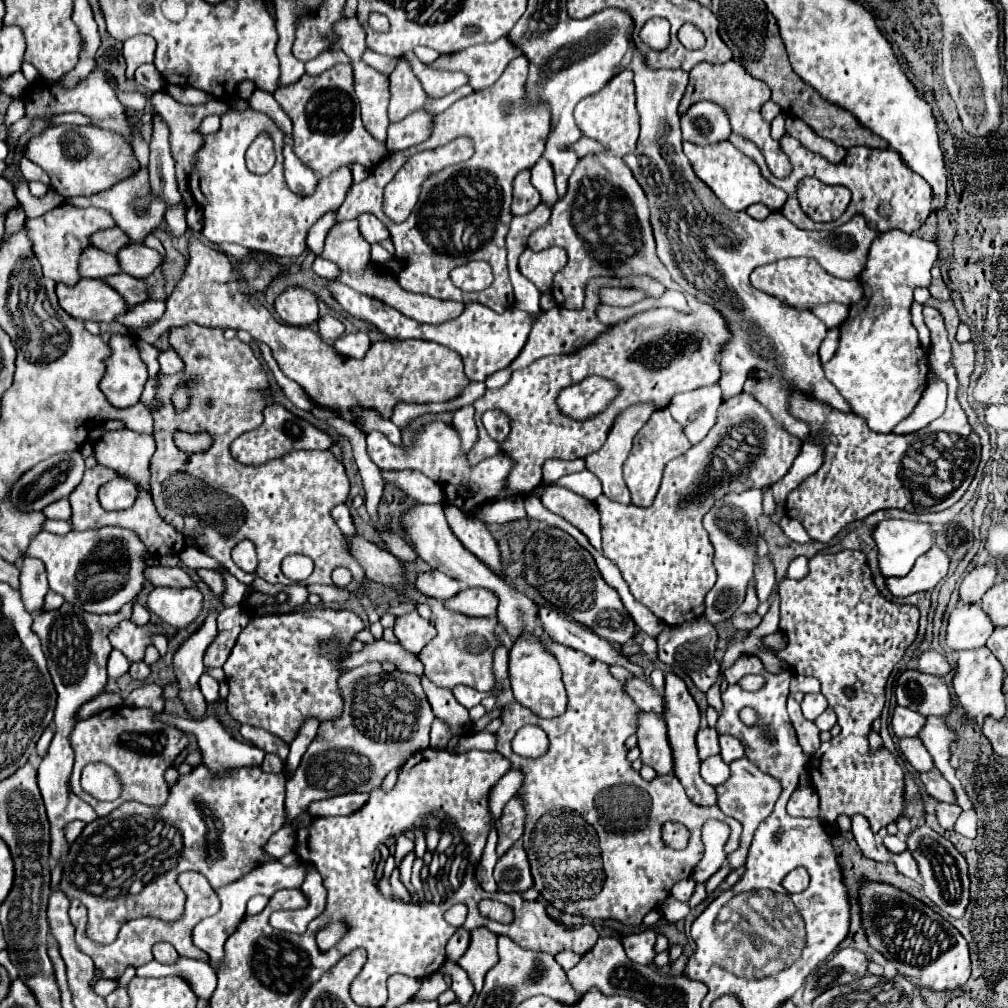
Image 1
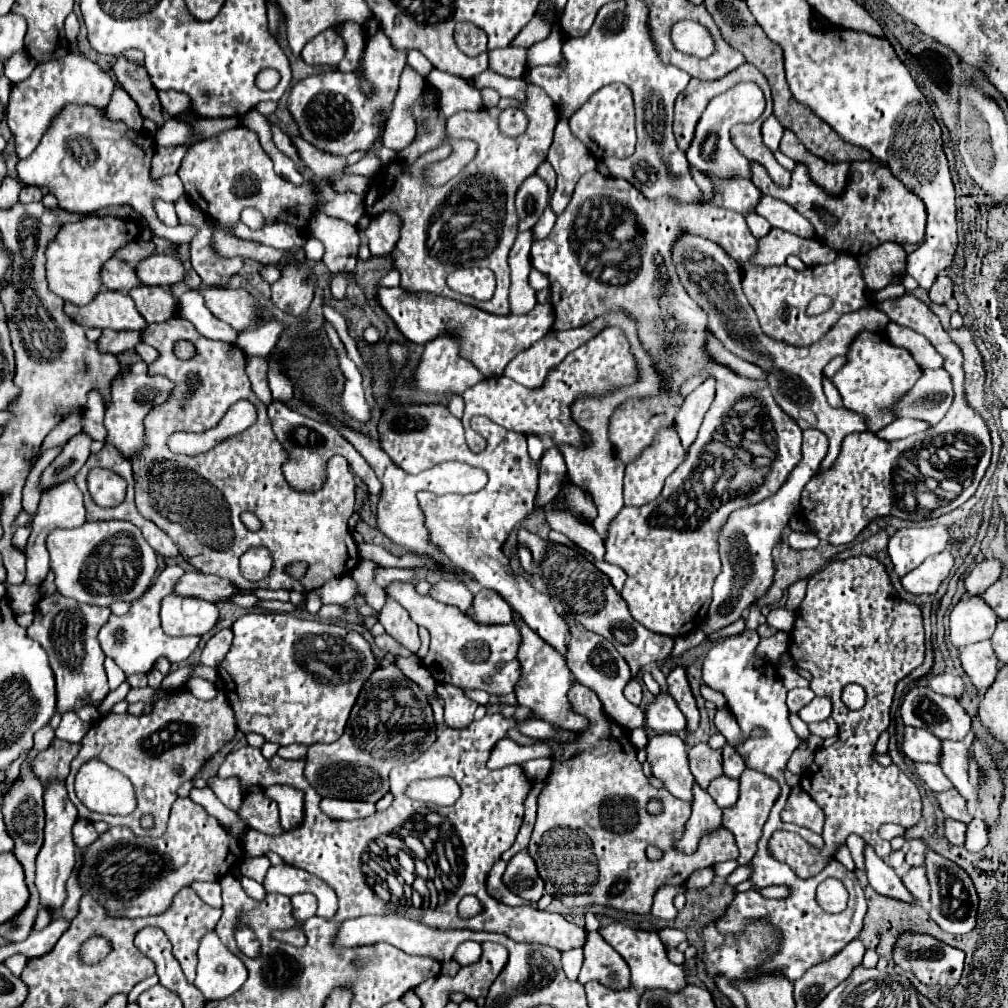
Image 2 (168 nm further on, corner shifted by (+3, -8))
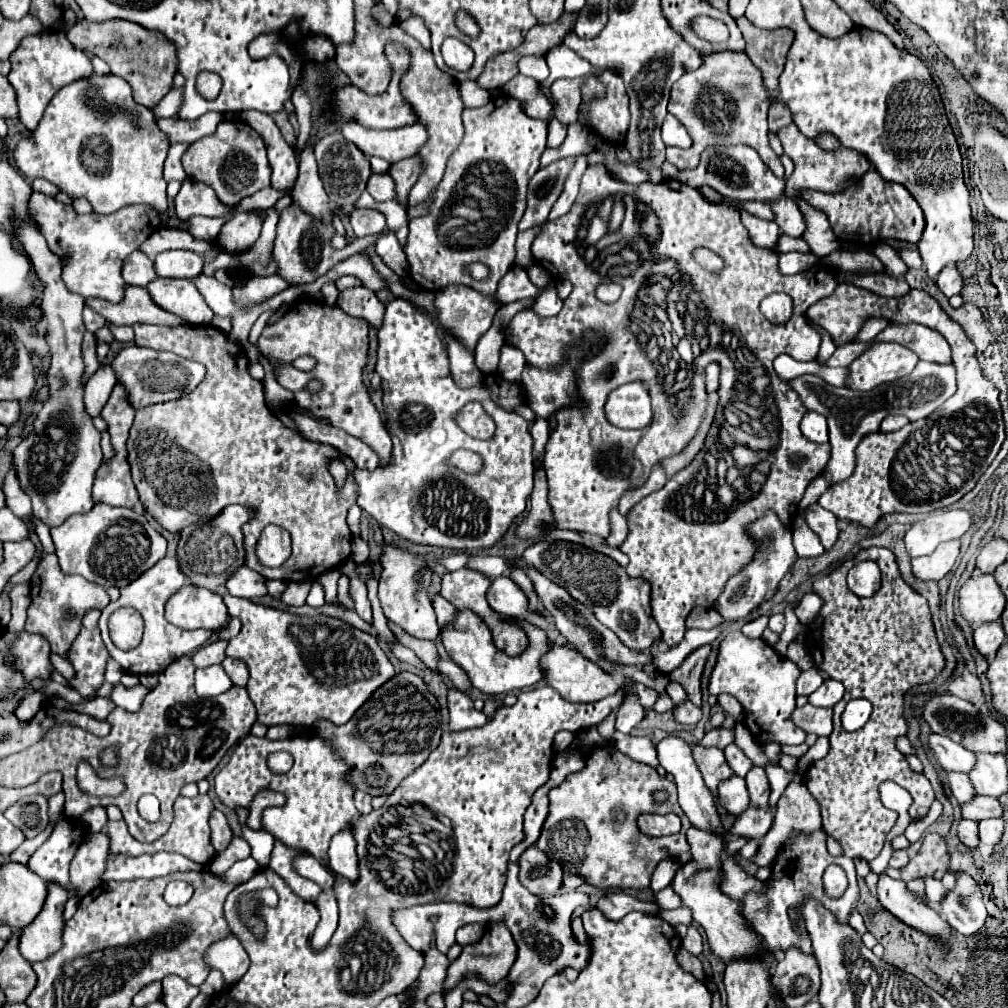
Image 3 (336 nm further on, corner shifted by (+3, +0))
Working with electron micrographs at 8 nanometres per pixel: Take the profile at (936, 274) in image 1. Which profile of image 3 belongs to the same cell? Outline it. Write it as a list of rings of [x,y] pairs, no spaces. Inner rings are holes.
[[[947,264],[947,266],[941,270],[941,274],[939,274],[939,278],[937,278],[937,286],[939,286],[939,290],[941,290],[947,298],[951,298],[953,294],[959,294],[959,292],[961,292],[961,288],[963,288],[963,278],[961,278],[961,274],[957,272],[955,264]]]

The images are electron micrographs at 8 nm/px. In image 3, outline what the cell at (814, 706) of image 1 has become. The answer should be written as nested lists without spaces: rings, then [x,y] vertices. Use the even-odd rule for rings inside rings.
[[[827,680],[817,692],[809,696],[809,702],[823,708],[833,708],[843,698],[843,686],[837,680]]]

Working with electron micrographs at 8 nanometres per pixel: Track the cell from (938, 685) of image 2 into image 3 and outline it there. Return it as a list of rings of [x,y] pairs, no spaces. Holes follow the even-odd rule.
[[[965,674],[965,676],[953,678],[949,682],[949,692],[959,696],[959,698],[969,700],[971,704],[979,704],[979,702],[985,700],[983,690],[981,690],[981,682],[979,682],[979,678],[975,674]]]

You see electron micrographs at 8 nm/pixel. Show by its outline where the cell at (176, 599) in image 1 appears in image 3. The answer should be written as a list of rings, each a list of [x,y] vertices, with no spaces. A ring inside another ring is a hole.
[[[183,586],[171,600],[167,602],[165,616],[171,624],[207,624],[207,626],[179,626],[179,628],[207,628],[207,630],[221,630],[227,620],[227,608],[219,594],[197,588],[197,586]]]

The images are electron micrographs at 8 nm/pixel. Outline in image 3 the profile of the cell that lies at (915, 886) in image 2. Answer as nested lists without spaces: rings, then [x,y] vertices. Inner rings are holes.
[[[925,878],[925,890],[927,890],[929,902],[931,902],[933,906],[937,906],[937,904],[947,896],[947,890],[945,890],[945,886],[941,884],[941,880],[935,880],[935,878]]]

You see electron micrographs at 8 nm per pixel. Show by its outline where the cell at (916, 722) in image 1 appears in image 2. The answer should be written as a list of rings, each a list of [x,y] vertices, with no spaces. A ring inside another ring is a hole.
[[[905,726],[903,730],[903,754],[911,758],[913,762],[939,762],[941,754],[941,740],[933,736],[933,732],[927,732],[923,728]]]

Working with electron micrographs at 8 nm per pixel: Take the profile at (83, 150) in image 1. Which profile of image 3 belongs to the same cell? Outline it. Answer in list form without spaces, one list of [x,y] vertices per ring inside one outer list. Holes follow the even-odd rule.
[[[93,72],[87,80],[75,80],[53,96],[33,138],[17,144],[15,164],[29,180],[45,178],[73,200],[87,198],[97,214],[111,214],[133,204],[149,204],[159,210],[165,224],[167,182],[163,178],[163,162],[167,150],[169,138],[157,128],[153,112],[133,100],[129,82],[115,74],[99,76]],[[105,114],[115,116],[117,122],[105,122]],[[83,160],[95,162],[99,168],[89,172]]]

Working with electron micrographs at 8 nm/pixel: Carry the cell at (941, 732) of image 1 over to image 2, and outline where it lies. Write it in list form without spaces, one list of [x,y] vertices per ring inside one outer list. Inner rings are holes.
[[[943,740],[941,746],[943,746],[941,748],[941,762],[939,762],[941,770],[945,770],[945,776],[949,776],[953,786],[967,800],[967,804],[973,806],[979,800],[979,796],[967,778],[969,748],[965,748],[963,742],[955,742],[955,740]]]

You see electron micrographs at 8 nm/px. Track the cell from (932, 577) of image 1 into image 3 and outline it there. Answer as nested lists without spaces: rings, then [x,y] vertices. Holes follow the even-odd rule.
[[[949,540],[945,544],[939,544],[933,554],[913,558],[913,574],[919,580],[939,582],[953,568],[959,556],[959,548],[961,548],[959,540]]]

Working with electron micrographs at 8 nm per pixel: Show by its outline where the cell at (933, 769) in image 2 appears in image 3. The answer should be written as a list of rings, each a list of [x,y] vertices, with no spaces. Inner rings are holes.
[[[949,772],[949,786],[953,790],[953,796],[957,798],[959,804],[965,804],[969,800],[973,800],[977,796],[971,780],[967,774],[959,774],[959,772]]]

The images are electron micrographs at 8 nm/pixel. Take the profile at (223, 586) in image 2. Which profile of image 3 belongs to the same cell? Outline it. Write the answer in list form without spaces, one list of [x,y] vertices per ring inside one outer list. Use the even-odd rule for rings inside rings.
[[[243,566],[239,568],[227,582],[227,590],[233,596],[243,596],[243,598],[261,598],[267,594],[267,586],[265,586],[265,578],[257,572],[253,572],[251,568]]]

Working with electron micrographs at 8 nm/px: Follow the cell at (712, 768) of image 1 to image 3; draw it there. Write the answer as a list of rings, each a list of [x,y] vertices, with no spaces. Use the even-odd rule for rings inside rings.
[[[733,776],[725,780],[725,784],[719,784],[719,804],[727,808],[729,814],[739,816],[749,806],[749,792],[745,786],[745,780],[739,776]]]

